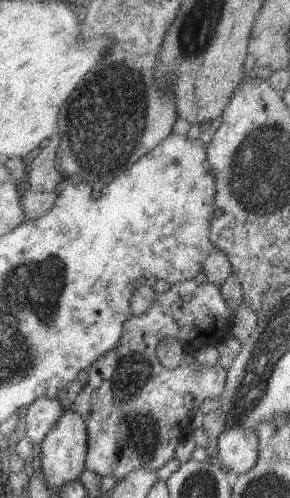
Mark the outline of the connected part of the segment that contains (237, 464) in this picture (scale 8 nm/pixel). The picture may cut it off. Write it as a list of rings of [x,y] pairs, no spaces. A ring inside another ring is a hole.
[[[225,427],[218,436],[218,458],[230,476],[248,473],[256,464],[259,441],[256,431],[243,427]]]

